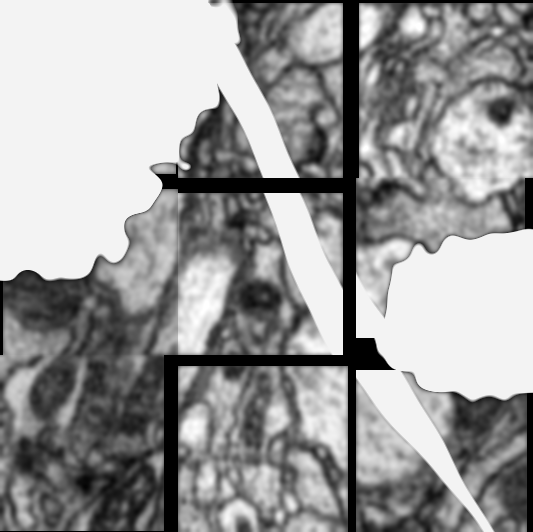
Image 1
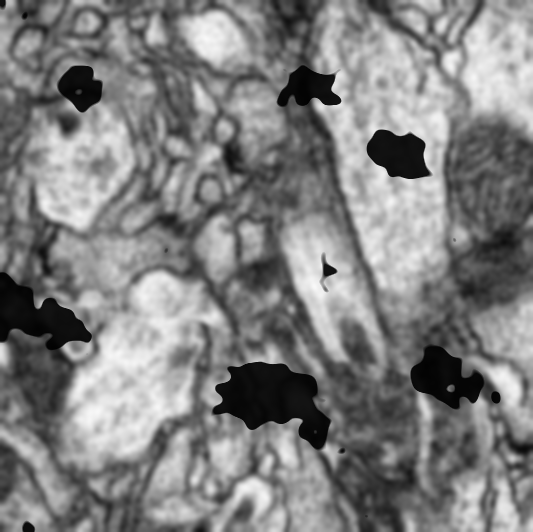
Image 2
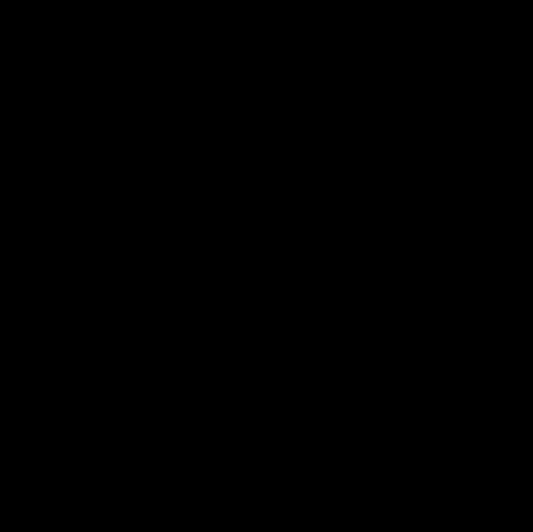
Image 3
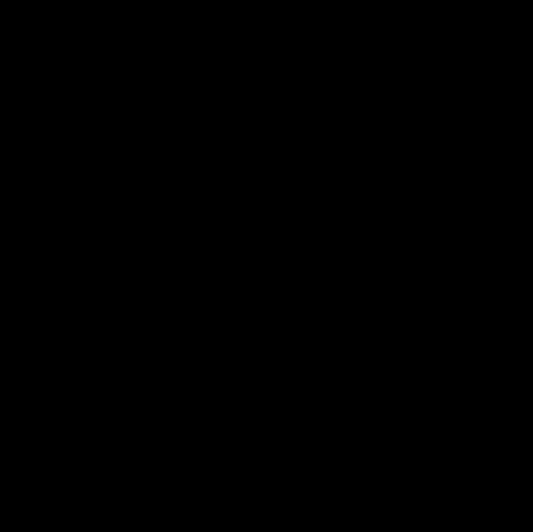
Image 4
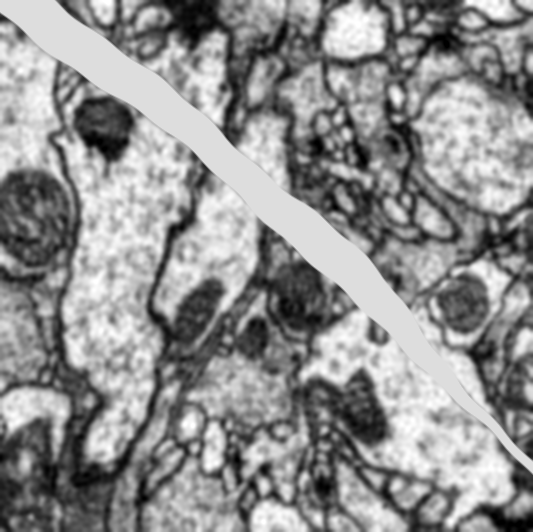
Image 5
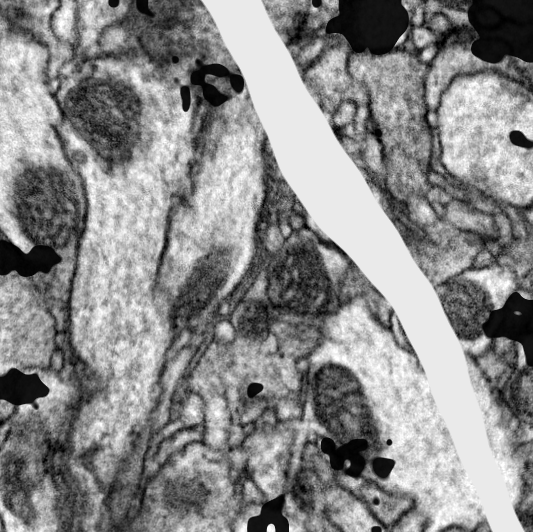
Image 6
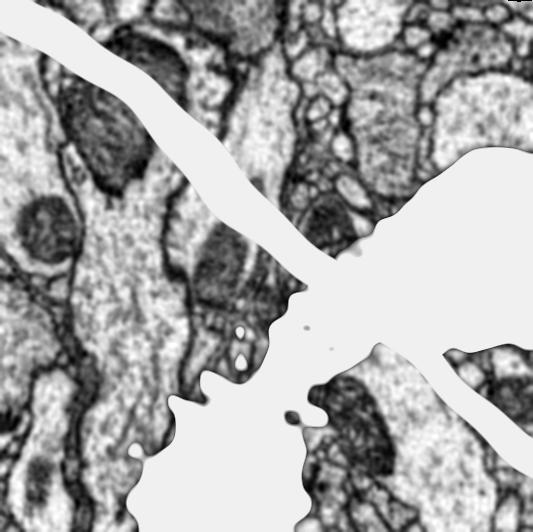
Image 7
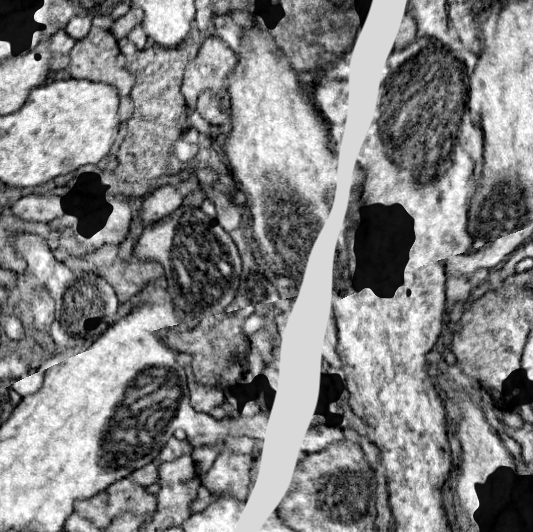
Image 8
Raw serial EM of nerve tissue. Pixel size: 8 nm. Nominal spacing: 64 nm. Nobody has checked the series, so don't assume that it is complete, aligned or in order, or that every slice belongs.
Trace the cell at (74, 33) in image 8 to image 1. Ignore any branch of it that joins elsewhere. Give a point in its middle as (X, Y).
(479, 10)

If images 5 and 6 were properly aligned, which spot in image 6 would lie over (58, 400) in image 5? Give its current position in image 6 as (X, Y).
(68, 380)

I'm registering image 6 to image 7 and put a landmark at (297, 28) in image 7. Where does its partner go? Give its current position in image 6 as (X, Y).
(316, 27)

